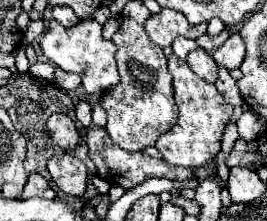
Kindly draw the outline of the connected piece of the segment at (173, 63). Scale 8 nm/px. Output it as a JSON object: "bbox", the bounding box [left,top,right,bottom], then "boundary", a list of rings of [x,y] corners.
{"bbox":[156,55,234,169],"boundary":[[[176,55],[168,57],[168,69],[172,73],[172,87],[174,87],[174,101],[178,107],[178,119],[176,123],[158,137],[156,149],[162,153],[162,159],[170,165],[190,167],[196,169],[202,163],[208,163],[218,151],[220,151],[220,139],[226,123],[232,117],[234,107],[224,101],[224,97],[218,93],[216,85],[206,83],[200,79],[186,61],[178,59]]]}

